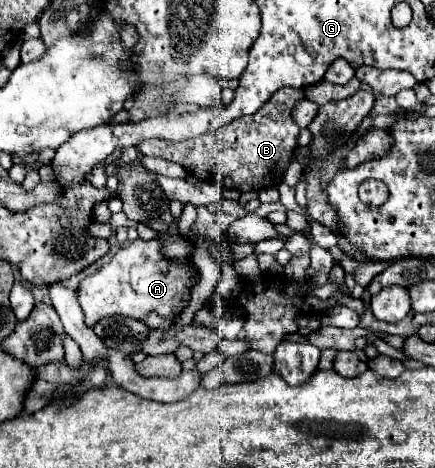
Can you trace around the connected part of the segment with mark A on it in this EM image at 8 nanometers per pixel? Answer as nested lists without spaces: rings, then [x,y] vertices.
[[[160,238],[154,240],[134,240],[126,248],[120,248],[114,258],[104,264],[98,272],[84,278],[76,290],[78,304],[86,316],[86,326],[94,326],[98,320],[114,314],[132,316],[144,320],[146,314],[158,312],[160,316],[172,318],[174,306],[180,306],[180,300],[190,298],[190,288],[198,280],[196,266],[188,260],[168,262],[160,254]]]

